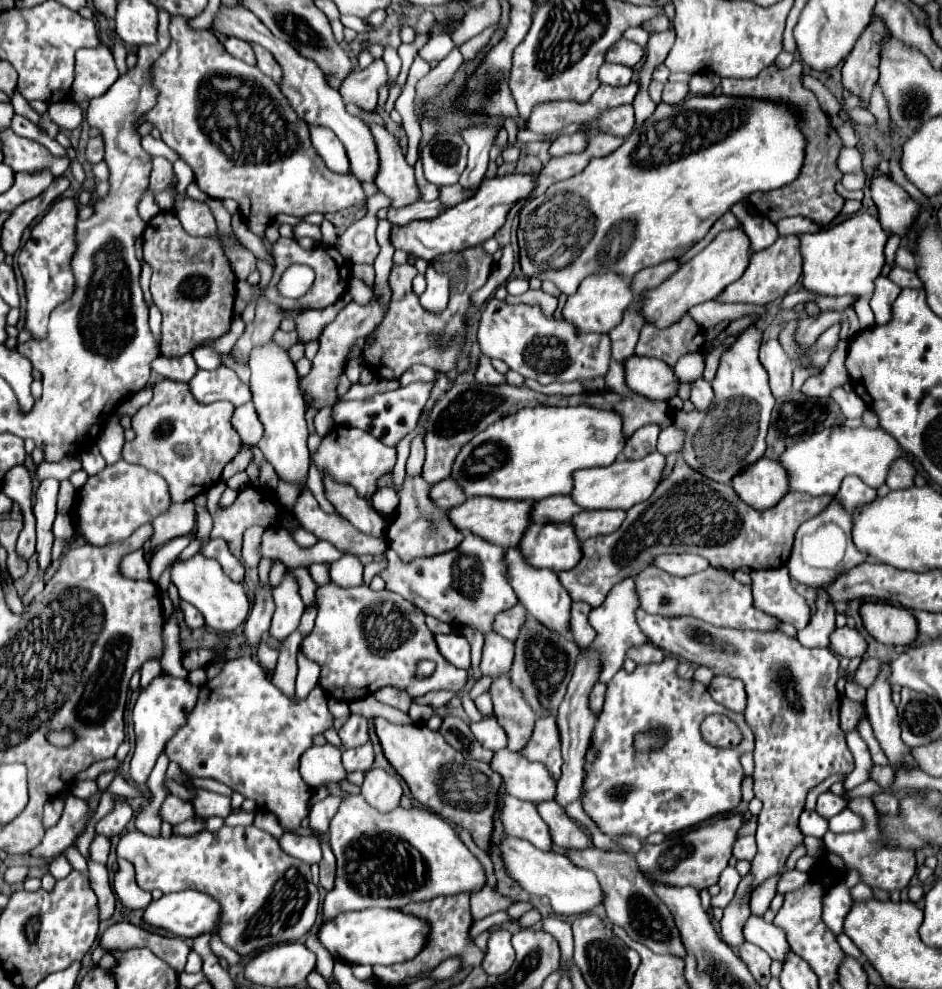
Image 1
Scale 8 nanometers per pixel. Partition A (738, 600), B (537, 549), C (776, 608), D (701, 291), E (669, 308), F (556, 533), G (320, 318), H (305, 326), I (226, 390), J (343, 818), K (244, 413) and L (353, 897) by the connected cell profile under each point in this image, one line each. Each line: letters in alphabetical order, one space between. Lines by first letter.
A
B F
C
D E
G H
I
J L
K

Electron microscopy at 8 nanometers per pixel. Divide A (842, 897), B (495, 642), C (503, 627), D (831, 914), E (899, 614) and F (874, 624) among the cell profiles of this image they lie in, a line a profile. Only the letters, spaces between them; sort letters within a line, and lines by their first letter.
A D
B
C
E F

